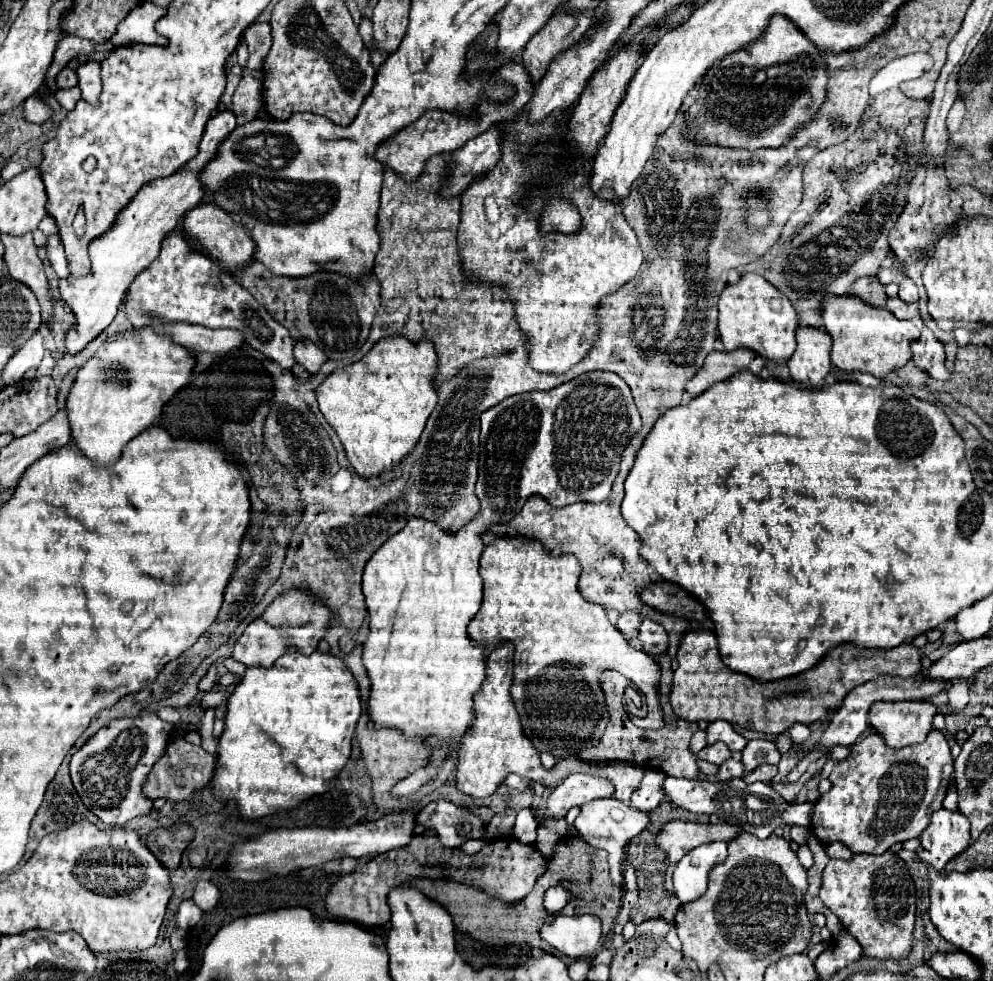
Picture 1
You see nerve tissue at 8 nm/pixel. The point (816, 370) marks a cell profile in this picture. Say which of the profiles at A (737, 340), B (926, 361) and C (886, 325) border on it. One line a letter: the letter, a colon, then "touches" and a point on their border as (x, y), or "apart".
A: touches (796, 344)
B: apart
C: touches (831, 346)

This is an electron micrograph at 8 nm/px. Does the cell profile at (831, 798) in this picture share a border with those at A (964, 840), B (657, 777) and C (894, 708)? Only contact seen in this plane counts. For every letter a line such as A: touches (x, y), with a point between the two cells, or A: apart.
A: touches (929, 821)
B: apart
C: touches (901, 747)

